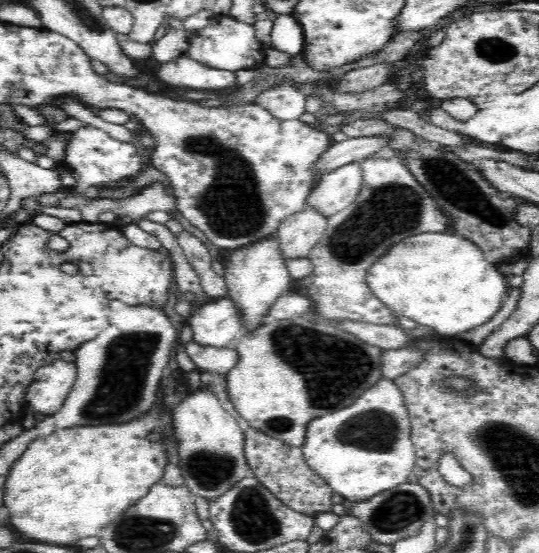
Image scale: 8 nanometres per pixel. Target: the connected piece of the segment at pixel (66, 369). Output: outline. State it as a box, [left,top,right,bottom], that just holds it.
[26,359,76,414]

